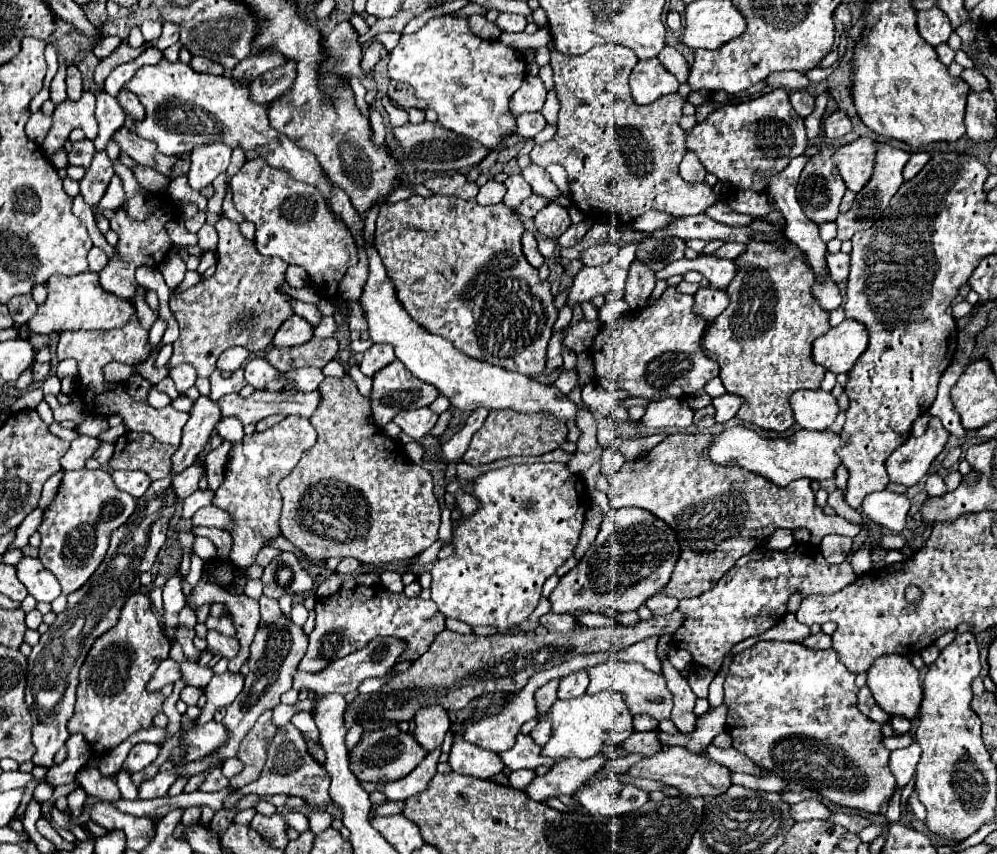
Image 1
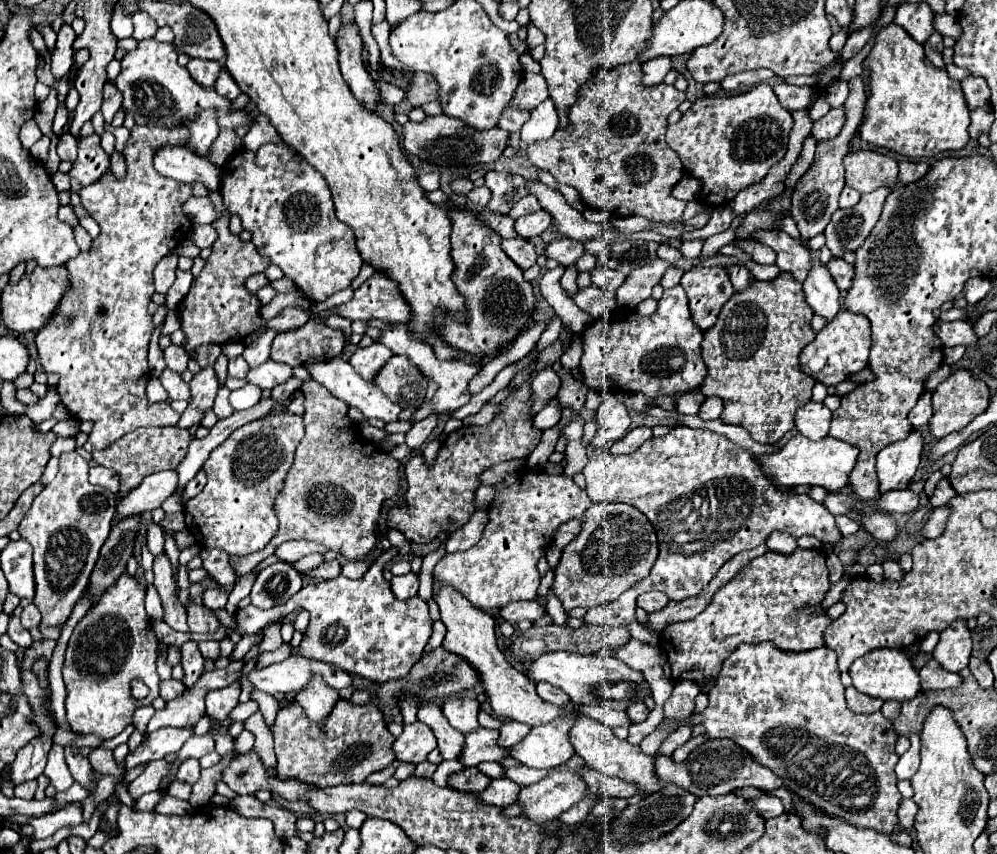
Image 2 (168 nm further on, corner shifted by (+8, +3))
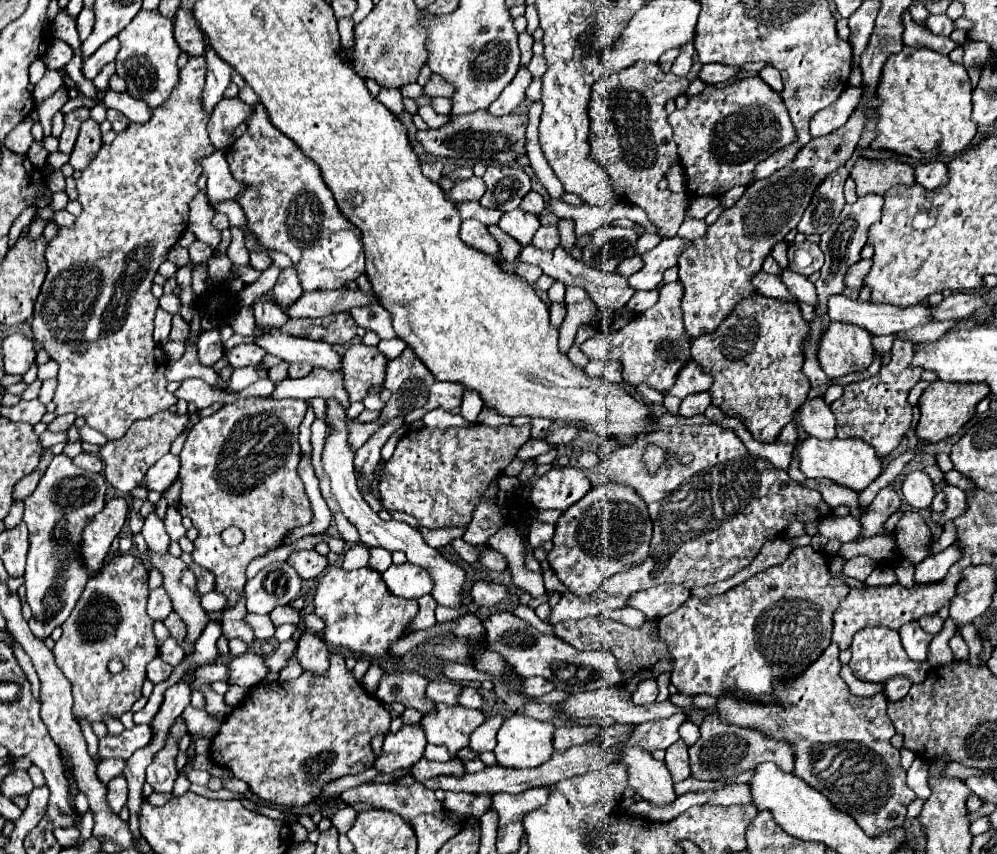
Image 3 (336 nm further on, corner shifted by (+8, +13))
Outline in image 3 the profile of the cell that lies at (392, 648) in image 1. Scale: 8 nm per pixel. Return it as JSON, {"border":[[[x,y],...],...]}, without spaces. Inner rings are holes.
{"border":[[[257,654],[237,656],[227,664],[227,668],[229,668],[227,682],[243,686],[243,688],[251,688],[251,686],[259,684],[267,674],[267,666],[265,666],[263,658]]]}

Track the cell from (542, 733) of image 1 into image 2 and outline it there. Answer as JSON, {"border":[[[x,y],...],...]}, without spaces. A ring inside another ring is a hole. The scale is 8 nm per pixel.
{"border":[[[505,720],[505,724],[501,726],[499,744],[511,748],[511,746],[515,746],[517,742],[521,742],[529,732],[531,732],[531,726],[529,726],[529,724],[515,722],[515,720]]]}

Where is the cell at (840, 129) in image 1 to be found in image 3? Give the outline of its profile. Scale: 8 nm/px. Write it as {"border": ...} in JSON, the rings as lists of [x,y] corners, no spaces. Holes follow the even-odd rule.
{"border":[[[863,86],[845,88],[839,100],[831,104],[831,108],[825,108],[823,112],[817,112],[811,118],[811,136],[813,138],[827,136],[829,132],[835,132],[837,128],[841,128],[857,108],[857,102],[861,100],[861,96],[863,96]]]}

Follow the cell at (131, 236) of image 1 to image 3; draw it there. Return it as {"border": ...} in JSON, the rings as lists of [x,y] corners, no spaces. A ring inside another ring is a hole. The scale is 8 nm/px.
{"border":[[[203,56],[189,58],[187,66],[179,72],[179,84],[167,104],[155,108],[149,122],[131,122],[111,144],[101,146],[95,160],[91,160],[77,180],[83,212],[75,218],[73,226],[59,228],[45,250],[49,272],[35,300],[31,328],[33,338],[59,364],[59,384],[53,398],[57,404],[55,414],[73,412],[75,416],[83,416],[87,426],[103,432],[109,440],[123,436],[135,420],[149,418],[177,402],[165,390],[169,358],[153,342],[157,298],[151,294],[151,286],[157,268],[167,260],[169,250],[187,228],[189,202],[199,190],[197,178],[203,174],[199,158],[211,156],[217,150],[205,130],[209,120],[209,114],[203,110],[205,72],[207,64]]]}

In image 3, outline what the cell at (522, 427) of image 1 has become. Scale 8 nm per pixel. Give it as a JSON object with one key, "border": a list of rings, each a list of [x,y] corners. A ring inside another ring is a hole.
{"border":[[[475,424],[469,428],[417,428],[407,430],[401,440],[397,442],[397,448],[391,456],[391,460],[385,462],[383,470],[379,472],[379,490],[381,490],[381,502],[385,510],[399,510],[415,516],[421,526],[433,530],[433,528],[445,528],[445,526],[467,526],[471,522],[473,510],[489,486],[489,482],[507,468],[507,464],[515,458],[517,450],[529,440],[529,426],[515,428],[511,424],[491,428],[483,424]]]}

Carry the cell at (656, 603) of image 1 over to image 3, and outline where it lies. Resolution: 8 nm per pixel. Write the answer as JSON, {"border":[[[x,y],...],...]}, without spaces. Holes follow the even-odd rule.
{"border":[[[663,584],[663,586],[635,592],[635,596],[631,596],[627,600],[627,604],[631,608],[641,610],[645,614],[645,618],[659,620],[659,618],[675,612],[689,596],[691,596],[691,590],[683,588],[681,584],[677,584],[677,586]]]}

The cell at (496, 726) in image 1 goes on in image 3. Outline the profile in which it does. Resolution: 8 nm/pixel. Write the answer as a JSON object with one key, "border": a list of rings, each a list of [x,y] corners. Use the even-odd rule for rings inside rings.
{"border":[[[429,682],[427,684],[427,696],[433,702],[445,702],[445,704],[457,704],[457,694],[461,686],[451,682]]]}

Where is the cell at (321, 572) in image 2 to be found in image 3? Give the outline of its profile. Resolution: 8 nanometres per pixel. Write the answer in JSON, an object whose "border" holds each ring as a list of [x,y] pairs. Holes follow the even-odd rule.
{"border":[[[299,550],[287,558],[287,564],[295,568],[295,572],[303,580],[311,580],[317,578],[327,568],[327,558],[317,554],[315,550]]]}

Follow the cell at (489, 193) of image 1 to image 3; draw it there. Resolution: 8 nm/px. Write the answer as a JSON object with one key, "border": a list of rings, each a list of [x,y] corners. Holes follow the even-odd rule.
{"border":[[[473,176],[473,178],[469,178],[469,180],[457,182],[457,184],[449,190],[447,198],[449,198],[455,206],[459,206],[461,202],[477,202],[477,200],[481,200],[483,192],[485,192],[483,180]]]}

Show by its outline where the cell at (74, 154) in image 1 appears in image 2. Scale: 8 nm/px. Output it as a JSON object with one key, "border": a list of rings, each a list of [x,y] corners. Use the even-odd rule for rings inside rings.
{"border":[[[65,132],[61,138],[59,138],[59,144],[57,144],[57,154],[61,160],[69,160],[73,162],[77,158],[77,146],[79,146],[79,138]]]}

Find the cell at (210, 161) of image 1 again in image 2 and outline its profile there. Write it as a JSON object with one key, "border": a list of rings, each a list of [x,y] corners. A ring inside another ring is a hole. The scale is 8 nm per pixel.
{"border":[[[207,110],[207,114],[201,114],[195,122],[191,122],[189,132],[191,132],[189,146],[193,148],[193,154],[207,158],[211,144],[219,136],[219,126],[215,122],[215,114],[211,114],[209,110]]]}

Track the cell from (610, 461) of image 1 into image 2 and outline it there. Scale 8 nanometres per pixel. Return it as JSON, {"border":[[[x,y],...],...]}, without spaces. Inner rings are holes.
{"border":[[[609,392],[603,396],[603,402],[599,406],[599,424],[599,434],[593,440],[595,450],[605,450],[605,440],[619,440],[623,432],[629,428],[631,420],[623,404],[621,392]]]}

